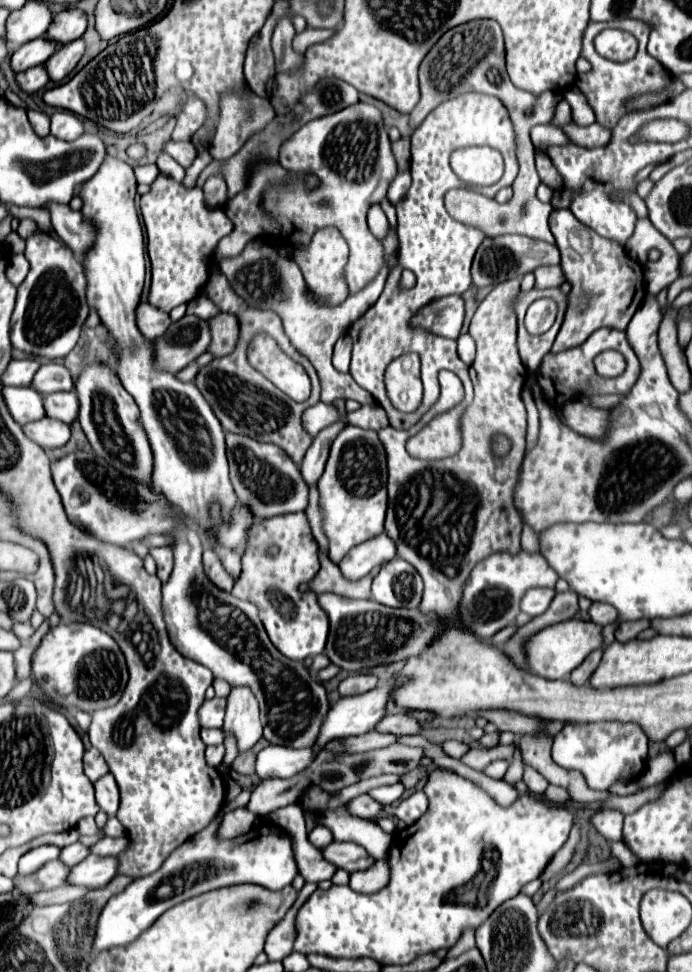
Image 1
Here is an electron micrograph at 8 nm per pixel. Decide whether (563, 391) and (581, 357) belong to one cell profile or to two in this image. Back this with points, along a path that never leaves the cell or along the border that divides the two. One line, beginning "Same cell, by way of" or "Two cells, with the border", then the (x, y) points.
Same cell, by way of (571, 374)

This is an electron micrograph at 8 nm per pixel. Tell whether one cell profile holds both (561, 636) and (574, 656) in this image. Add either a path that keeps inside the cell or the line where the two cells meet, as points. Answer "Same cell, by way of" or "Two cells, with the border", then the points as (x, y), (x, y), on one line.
Same cell, by way of (564, 648)

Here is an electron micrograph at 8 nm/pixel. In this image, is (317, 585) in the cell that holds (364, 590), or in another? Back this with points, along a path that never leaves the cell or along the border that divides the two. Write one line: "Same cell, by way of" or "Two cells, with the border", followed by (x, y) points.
Same cell, by way of (337, 579)

